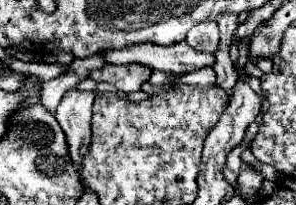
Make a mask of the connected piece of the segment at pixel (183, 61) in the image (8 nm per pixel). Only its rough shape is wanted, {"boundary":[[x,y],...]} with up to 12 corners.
{"boundary":[[187,42],[105,50],[107,64],[137,62],[165,74],[215,64]]}

